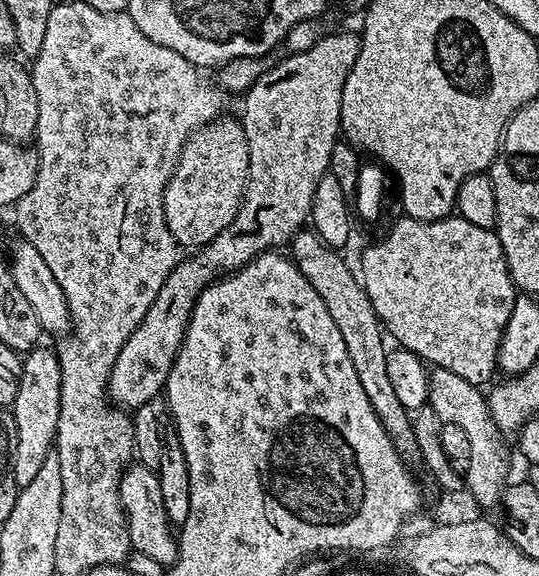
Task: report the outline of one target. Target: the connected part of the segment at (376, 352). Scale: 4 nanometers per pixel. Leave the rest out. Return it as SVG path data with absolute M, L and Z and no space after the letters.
M306 227L294 235L292 249L291 260L297 264L307 283L319 291L319 299L327 303L327 311L331 311L331 319L335 319L339 335L343 335L347 355L351 355L351 363L355 363L355 375L359 375L359 383L363 391L367 391L367 399L371 399L371 407L375 407L375 415L379 415L395 451L402 455L417 455L420 449L413 430L413 417L410 410L399 403L399 395L395 395L395 387L391 387L391 378L387 376L387 337L358 274L354 270L352 273L348 263L341 258L342 254L323 243L323 239L319 239L312 228Z

